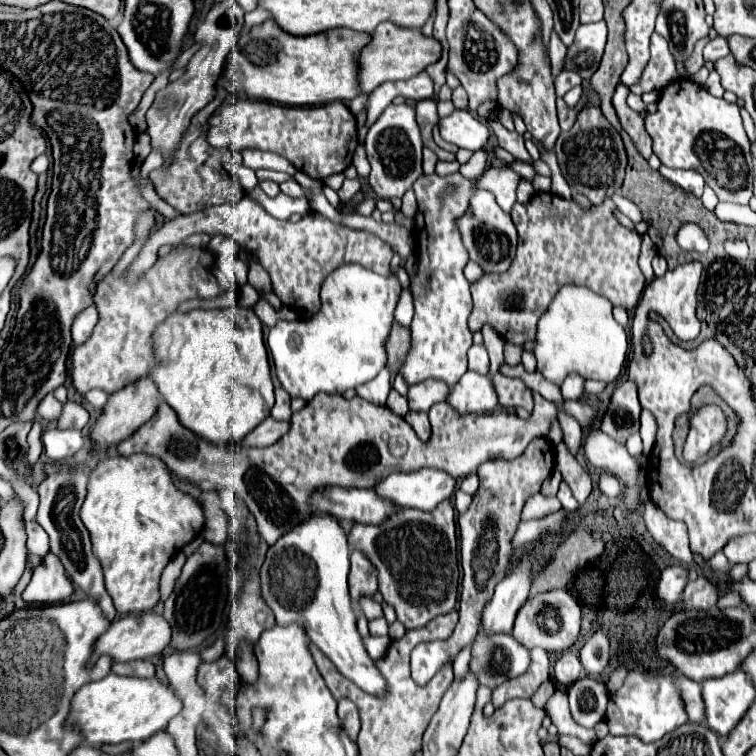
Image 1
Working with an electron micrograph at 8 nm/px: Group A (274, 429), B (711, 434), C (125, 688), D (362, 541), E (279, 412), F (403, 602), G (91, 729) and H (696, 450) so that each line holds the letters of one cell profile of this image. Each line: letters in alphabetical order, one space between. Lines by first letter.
A
B H
C G
D F
E

